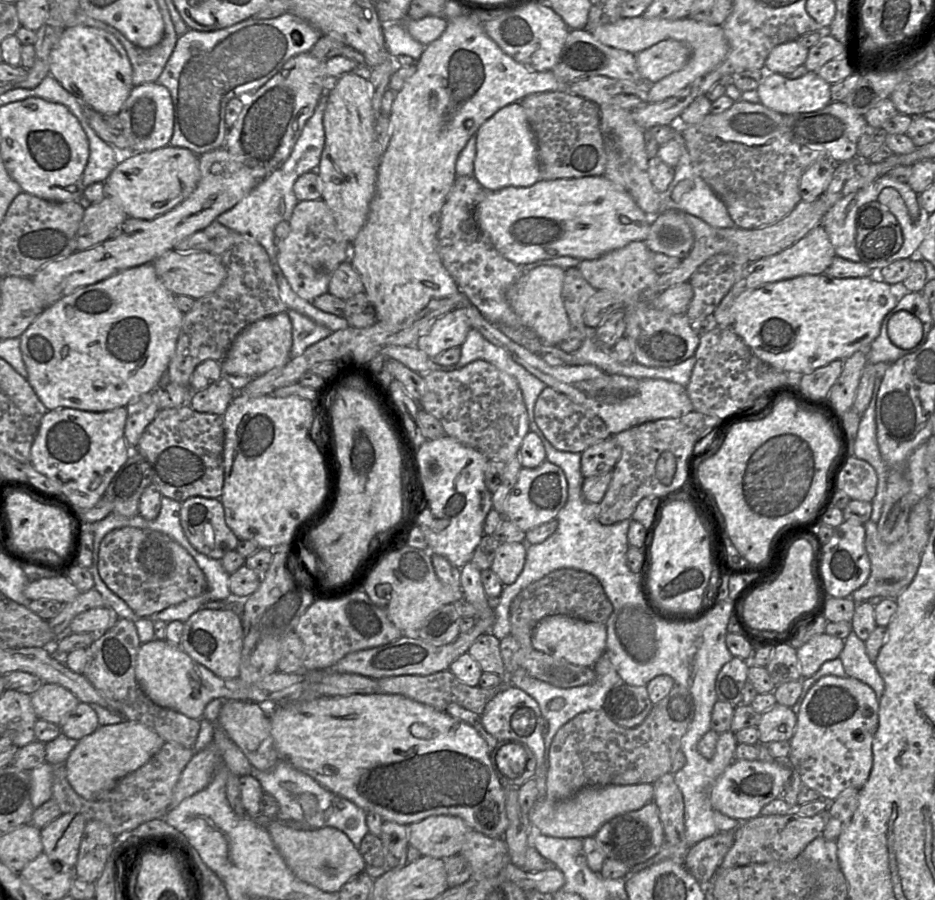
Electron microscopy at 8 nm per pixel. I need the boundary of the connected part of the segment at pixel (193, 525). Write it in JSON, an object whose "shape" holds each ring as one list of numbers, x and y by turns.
{"shape":[[188,498,181,504,180,522,190,544,209,558,221,560,239,542,226,524,220,499]]}

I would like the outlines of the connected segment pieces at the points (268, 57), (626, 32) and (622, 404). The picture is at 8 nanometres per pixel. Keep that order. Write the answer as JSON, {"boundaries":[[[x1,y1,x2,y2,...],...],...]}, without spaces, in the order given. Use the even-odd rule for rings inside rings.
{"boundaries":[[[292,12,272,19,249,18,215,31,188,29,180,36,156,83,166,87,173,103,173,134,169,145,187,148,196,155,222,147,227,128,224,114,227,103,241,95,251,95,278,73,292,57,310,52,322,34]],[[643,16,620,18,615,23,601,25,590,32,601,43,632,54,638,54,664,40,677,40,690,47,691,56,683,68,657,83,648,85,648,103,662,102,676,95,696,79,717,67,728,52,728,43,721,25,707,24,689,17,677,20,646,19]],[[465,304,463,307,465,308,471,328,478,330,490,343,503,348,514,362,523,366,529,373,544,382,548,387,566,395,572,402,593,411,604,421,611,435,616,435,645,422,662,418,681,417,694,410,686,387,679,383,660,378,634,378,623,375,607,374,591,364,579,366,551,366,534,353,531,353,529,350,505,336,499,327,486,320,475,306]]]}

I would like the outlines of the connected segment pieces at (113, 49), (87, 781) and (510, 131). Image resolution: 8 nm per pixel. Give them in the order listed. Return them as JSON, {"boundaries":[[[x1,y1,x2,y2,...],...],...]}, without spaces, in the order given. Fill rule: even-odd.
{"boundaries":[[[95,27,66,28,50,52,50,73,61,86,101,115,117,115,133,89,132,65,121,43]],[[124,720,119,724,99,726,95,732,80,739,69,754,66,762,66,776,73,790,86,800,96,800,106,795,115,784,129,773,146,764,165,744,165,741,148,727]],[[520,102,501,108,478,129,476,132,476,149,473,176,486,192,497,191,510,186,529,187,541,180,536,137]]]}

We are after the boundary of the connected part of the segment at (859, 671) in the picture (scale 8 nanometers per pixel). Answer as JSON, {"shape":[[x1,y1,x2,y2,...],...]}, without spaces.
{"shape":[[851,630,844,640,839,658,847,676,864,682,874,690,878,698,881,697,884,692,884,680,875,664,869,659,865,642,854,631]]}

